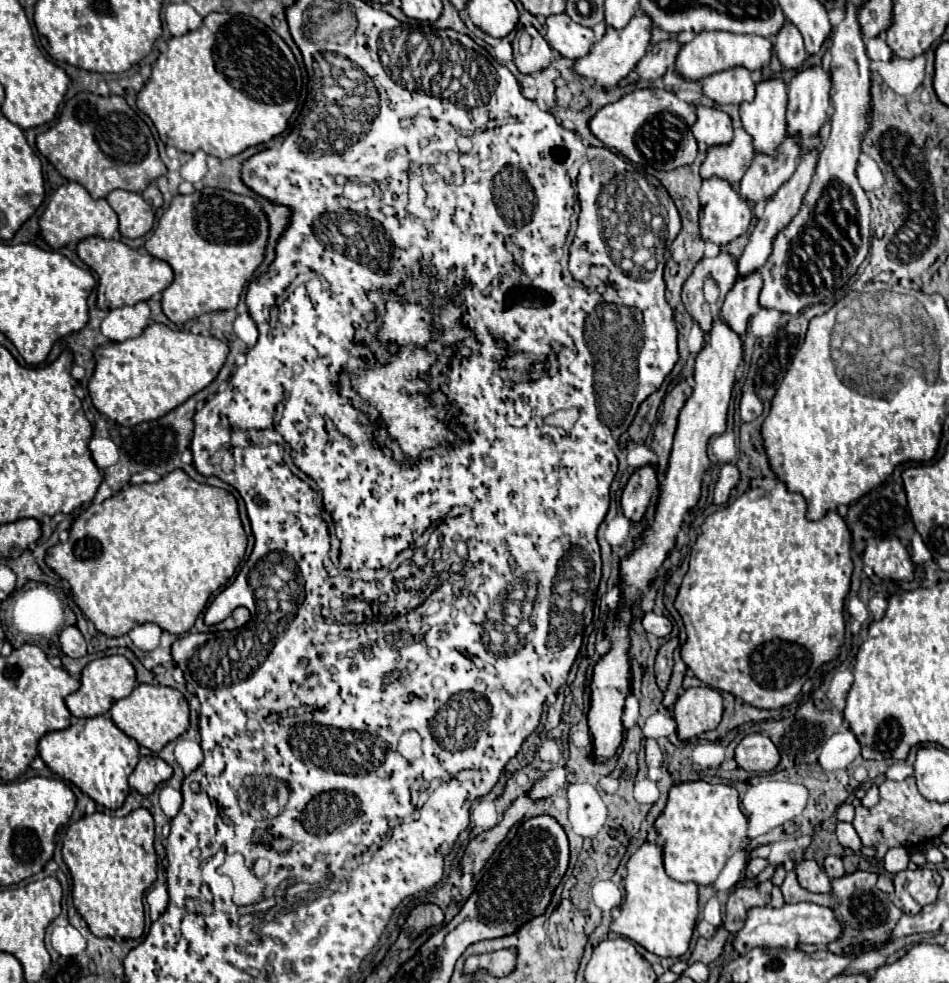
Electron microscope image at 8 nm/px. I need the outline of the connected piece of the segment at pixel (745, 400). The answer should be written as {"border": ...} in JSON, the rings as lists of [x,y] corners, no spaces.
{"border":[[[744,392],[740,398],[740,416],[744,422],[752,422],[762,414],[762,402],[754,392]]]}

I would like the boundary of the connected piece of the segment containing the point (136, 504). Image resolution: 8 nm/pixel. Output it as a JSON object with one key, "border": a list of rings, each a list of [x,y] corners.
{"border":[[[174,470],[170,474],[166,474],[162,480],[154,482],[154,484],[138,484],[138,486],[128,486],[124,490],[120,490],[116,496],[96,504],[92,502],[72,524],[70,528],[70,536],[64,544],[58,544],[58,546],[52,546],[48,548],[46,552],[46,566],[52,568],[60,578],[68,580],[70,582],[70,588],[72,588],[72,598],[74,602],[78,604],[78,608],[84,612],[84,616],[88,620],[94,622],[96,630],[110,636],[110,638],[120,638],[124,634],[128,634],[132,628],[140,626],[140,624],[146,624],[146,622],[152,622],[152,624],[158,624],[162,630],[170,632],[170,634],[184,634],[188,632],[198,614],[206,608],[208,600],[226,588],[228,580],[232,578],[232,574],[236,572],[236,566],[240,564],[242,556],[246,552],[246,534],[244,534],[244,528],[242,528],[242,522],[240,522],[240,514],[238,514],[238,502],[236,498],[228,492],[228,490],[222,490],[222,488],[214,488],[214,486],[206,486],[206,484],[198,484],[196,480],[192,480],[188,474],[184,474],[182,470]]]}

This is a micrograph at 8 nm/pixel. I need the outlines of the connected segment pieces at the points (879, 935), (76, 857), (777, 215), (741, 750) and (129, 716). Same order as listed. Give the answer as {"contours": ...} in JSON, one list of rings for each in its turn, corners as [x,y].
{"contours":[[[[790,870],[780,888],[782,888],[786,902],[800,902],[800,900],[814,902],[814,904],[820,904],[820,906],[828,906],[834,912],[836,920],[840,922],[842,934],[834,942],[828,944],[828,952],[846,956],[846,948],[850,948],[850,946],[856,948],[856,950],[864,950],[864,948],[882,948],[884,944],[888,944],[892,930],[896,928],[898,920],[902,918],[902,910],[896,908],[894,902],[890,900],[890,896],[876,886],[876,880],[878,880],[876,872],[856,870],[852,874],[832,878],[832,882],[830,882],[832,890],[826,892],[826,894],[816,894],[816,892],[802,888],[796,880],[796,872]]],[[[138,808],[128,816],[116,818],[102,812],[84,816],[70,824],[62,840],[62,858],[72,876],[72,898],[78,914],[98,938],[132,938],[138,940],[144,932],[144,892],[156,880],[154,852],[154,820],[146,808]]],[[[818,148],[806,150],[806,152],[802,154],[802,158],[800,158],[800,164],[798,164],[798,168],[796,168],[796,172],[792,174],[792,178],[786,180],[786,182],[766,200],[766,210],[764,210],[762,218],[758,220],[754,232],[750,234],[750,242],[748,242],[746,250],[744,250],[744,254],[738,258],[738,274],[740,274],[740,276],[746,276],[748,272],[760,270],[760,268],[764,266],[764,262],[768,260],[768,256],[770,256],[770,252],[772,252],[772,240],[774,240],[774,236],[776,236],[778,230],[782,230],[784,224],[788,224],[788,222],[796,216],[796,212],[800,210],[802,198],[804,198],[804,194],[808,192],[808,188],[810,188],[810,184],[812,184],[812,178],[814,178],[814,172],[816,172],[818,152],[820,152]]],[[[750,734],[736,746],[736,762],[746,772],[770,772],[778,766],[780,754],[764,734]]],[[[138,684],[130,696],[118,700],[110,708],[112,722],[140,746],[160,752],[168,742],[176,740],[188,730],[188,702],[184,696],[168,686],[158,684]]]]}

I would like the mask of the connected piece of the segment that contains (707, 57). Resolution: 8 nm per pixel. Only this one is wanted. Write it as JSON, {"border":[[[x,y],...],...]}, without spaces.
{"border":[[[700,32],[692,42],[684,44],[676,58],[676,72],[686,80],[702,80],[724,68],[744,66],[748,70],[764,68],[770,62],[772,44],[768,38],[756,34],[732,34],[732,32]]]}

